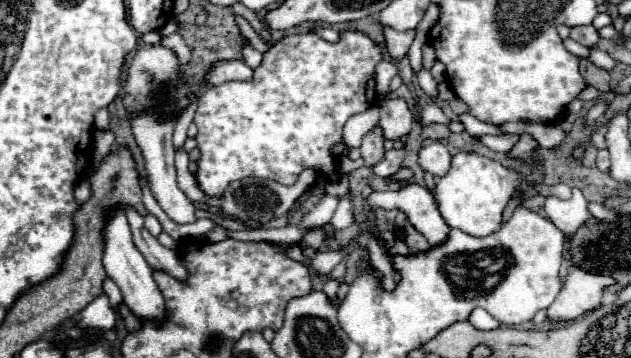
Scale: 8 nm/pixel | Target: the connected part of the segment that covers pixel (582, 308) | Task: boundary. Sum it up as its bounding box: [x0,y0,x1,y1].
[547,268,615,320]

